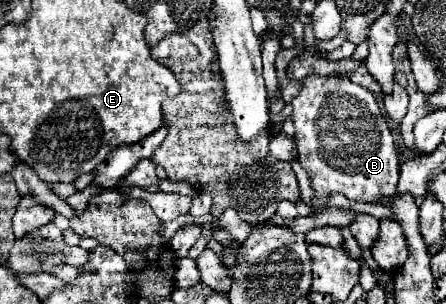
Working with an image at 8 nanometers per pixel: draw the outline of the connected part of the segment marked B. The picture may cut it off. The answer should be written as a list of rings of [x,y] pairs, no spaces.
[[[310,72],[306,78],[300,80],[300,84],[302,84],[300,92],[290,102],[292,104],[290,116],[296,128],[294,142],[298,150],[298,162],[306,170],[310,178],[310,186],[314,190],[310,208],[312,210],[326,208],[328,198],[332,194],[344,194],[348,200],[354,202],[378,202],[380,198],[396,194],[398,176],[400,176],[400,154],[374,94],[350,82],[346,74],[322,76]]]

